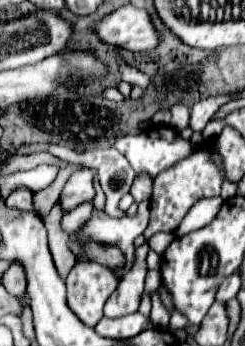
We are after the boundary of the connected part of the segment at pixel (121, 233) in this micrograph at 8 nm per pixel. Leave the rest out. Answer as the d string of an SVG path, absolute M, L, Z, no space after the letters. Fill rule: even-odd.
M142 201L138 205L136 217L122 217L122 219L114 219L108 213L104 213L102 209L96 209L92 205L90 219L78 231L74 231L70 235L70 243L78 243L84 249L86 239L92 237L92 241L96 241L96 243L118 247L126 261L124 261L124 265L114 267L110 271L114 273L116 279L122 279L132 269L132 265L136 261L134 239L144 233L146 225L148 225L148 215L150 215L148 201Z

